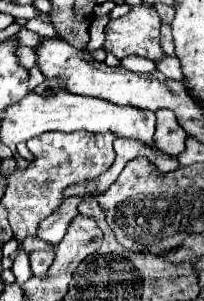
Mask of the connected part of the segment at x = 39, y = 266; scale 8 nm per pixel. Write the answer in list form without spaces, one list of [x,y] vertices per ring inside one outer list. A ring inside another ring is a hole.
[[[32,252],[30,254],[32,274],[34,276],[46,276],[52,260],[54,260],[54,252]]]

